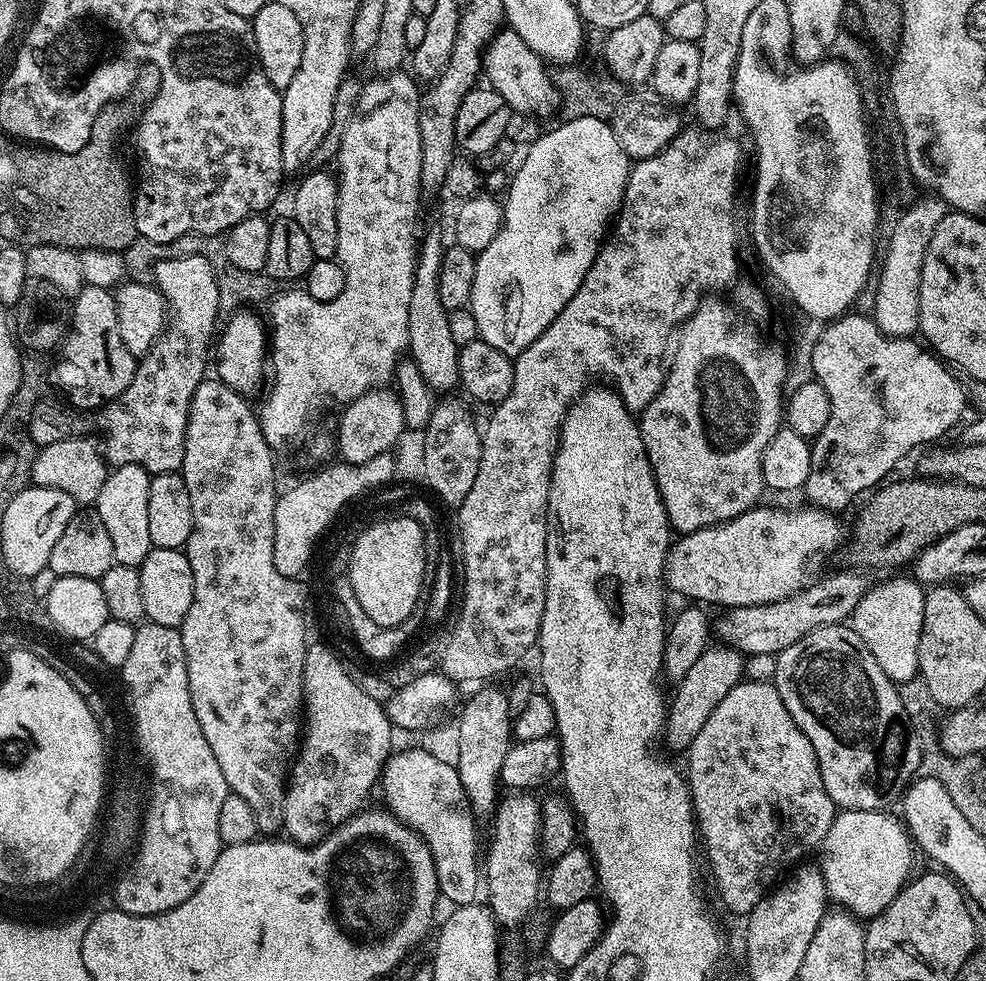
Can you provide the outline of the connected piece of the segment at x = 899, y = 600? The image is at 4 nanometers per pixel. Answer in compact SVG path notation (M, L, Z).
M900 576L897 580L884 580L881 584L873 583L869 587L868 592L862 597L861 601L858 602L857 606L850 617L850 627L855 630L858 634L858 638L862 638L862 642L866 646L866 650L870 650L870 654L874 654L874 662L878 662L878 666L882 666L882 670L886 675L892 679L892 683L899 686L904 684L907 680L913 680L913 678L918 675L920 667L918 666L918 642L922 638L922 618L924 617L924 593L925 589L919 580L915 578L908 578L906 580L904 577Z

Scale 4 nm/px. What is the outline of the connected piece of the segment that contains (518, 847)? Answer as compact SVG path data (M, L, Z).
M508 794L496 805L494 815L491 817L492 841L486 844L486 859L482 868L486 873L486 896L488 892L487 907L492 909L492 916L501 929L516 928L528 920L528 915L536 908L536 899L542 896L542 849L540 847L540 819L541 801L535 800L532 794Z

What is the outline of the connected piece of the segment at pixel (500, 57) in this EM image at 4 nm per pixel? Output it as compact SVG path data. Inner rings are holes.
M505 27L496 33L484 51L483 75L487 83L511 106L513 113L533 118L552 116L561 111L560 91L550 75L549 65L543 56L534 54L513 28Z

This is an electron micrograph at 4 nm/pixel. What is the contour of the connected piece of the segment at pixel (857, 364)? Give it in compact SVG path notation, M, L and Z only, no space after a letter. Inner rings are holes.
M845 314L825 328L828 329L811 347L815 379L830 394L830 422L811 441L812 465L802 492L808 495L807 503L811 507L840 514L859 492L867 493L887 481L903 456L915 453L921 446L943 441L940 439L965 419L964 388L923 343L915 344L915 339L902 336L887 336L871 315Z

